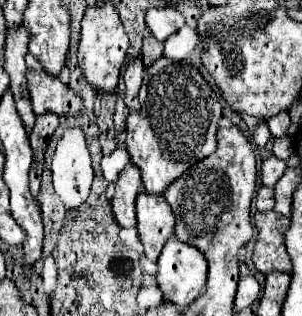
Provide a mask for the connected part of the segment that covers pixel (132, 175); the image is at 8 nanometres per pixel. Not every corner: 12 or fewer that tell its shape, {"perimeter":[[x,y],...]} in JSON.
{"perimeter":[[128,163],[110,201],[120,227],[136,227],[140,171]]}

